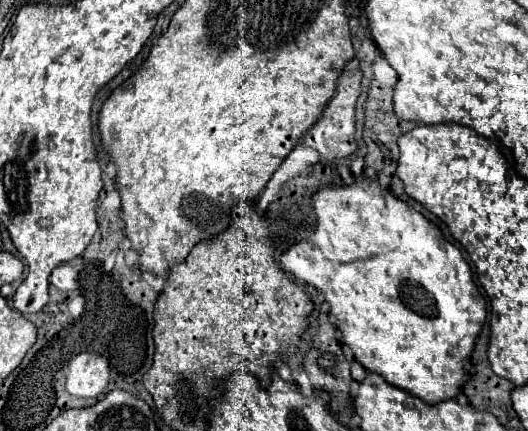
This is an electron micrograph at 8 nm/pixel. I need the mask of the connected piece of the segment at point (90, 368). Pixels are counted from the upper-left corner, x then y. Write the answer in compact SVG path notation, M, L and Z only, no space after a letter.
M79 354L69 362L67 392L77 398L97 398L109 384L109 362L97 354Z

